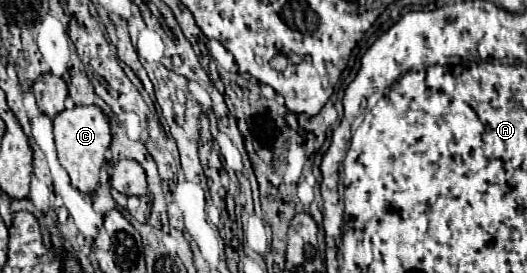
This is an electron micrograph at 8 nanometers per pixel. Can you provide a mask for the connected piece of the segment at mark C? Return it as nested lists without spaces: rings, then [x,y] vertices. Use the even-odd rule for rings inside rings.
[[[77,105],[65,109],[55,119],[55,145],[59,153],[59,163],[69,173],[71,183],[83,191],[91,193],[99,185],[99,171],[105,165],[105,151],[111,145],[111,125],[109,117],[97,105]]]

